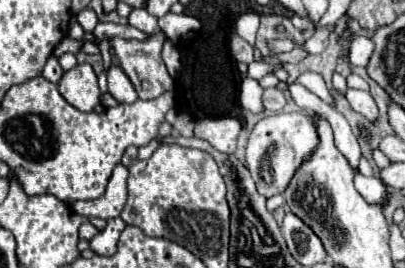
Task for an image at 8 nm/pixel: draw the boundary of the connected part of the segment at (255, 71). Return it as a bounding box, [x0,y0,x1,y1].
[247,61,282,79]

